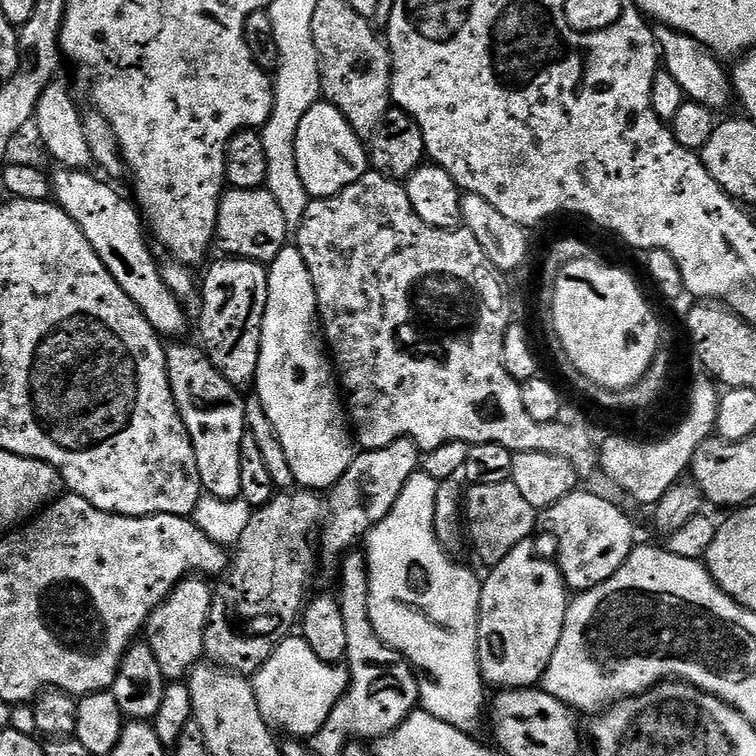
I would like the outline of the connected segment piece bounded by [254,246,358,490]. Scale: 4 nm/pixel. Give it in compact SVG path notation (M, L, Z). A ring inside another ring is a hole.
M294 246L284 247L267 269L268 297L254 392L278 434L278 442L282 442L282 450L286 450L296 484L309 490L328 490L350 470L358 445L318 323L314 282Z

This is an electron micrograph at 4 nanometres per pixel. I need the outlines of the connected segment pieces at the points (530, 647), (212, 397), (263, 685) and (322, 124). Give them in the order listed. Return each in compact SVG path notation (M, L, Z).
M531 539L518 542L502 562L491 565L492 572L483 577L480 585L480 617L478 618L478 658L480 659L480 675L485 685L496 690L510 688L530 688L539 685L544 679L544 672L550 666L550 658L554 658L554 650L558 650L558 642L562 638L562 630L566 622L570 589L564 583L559 563L555 559L543 560L536 553Z
M172 342L167 345L168 353L168 381L170 390L174 394L174 402L178 406L178 414L190 434L190 442L194 446L194 462L198 462L198 478L200 487L207 495L223 500L240 499L242 490L242 438L246 434L244 423L245 397L241 389L234 387L210 362L204 349L192 344Z
M292 634L278 645L274 654L270 654L267 662L254 674L252 688L256 692L258 710L262 710L262 718L269 726L276 730L285 728L290 732L288 734L294 738L311 738L315 732L322 730L322 722L326 722L326 718L330 718L333 706L347 690L348 670L344 666L322 662L318 658L318 654L314 654L314 650L310 650L310 646L304 639Z
M327 102L318 103L306 110L306 118L302 118L296 135L296 157L302 186L306 186L312 198L338 194L370 171L365 141L356 135L342 113Z

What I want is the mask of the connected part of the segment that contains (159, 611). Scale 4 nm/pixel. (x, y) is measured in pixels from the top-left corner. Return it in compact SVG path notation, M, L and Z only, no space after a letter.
M193 574L180 581L176 589L150 614L146 625L146 643L158 660L159 669L168 682L180 682L205 659L204 639L210 618L213 585Z

